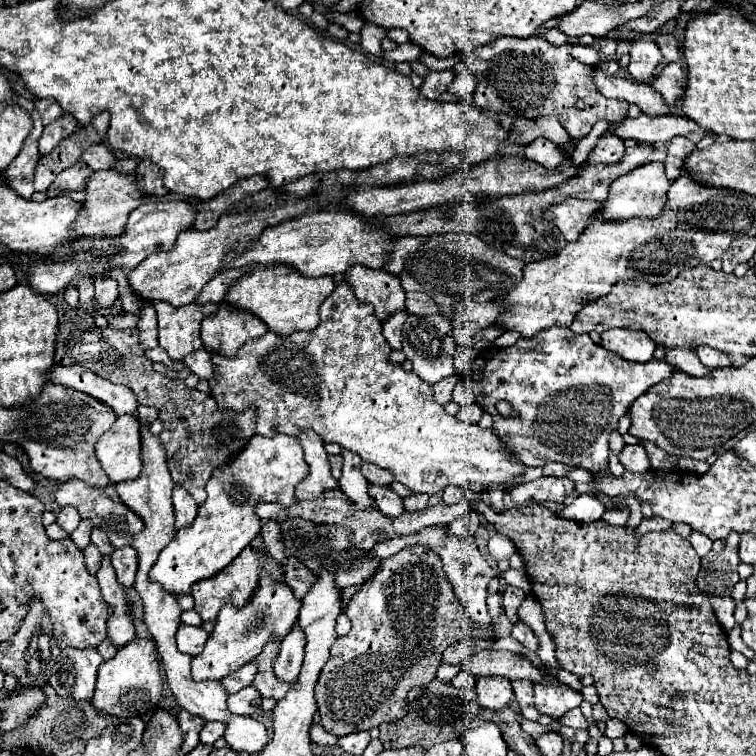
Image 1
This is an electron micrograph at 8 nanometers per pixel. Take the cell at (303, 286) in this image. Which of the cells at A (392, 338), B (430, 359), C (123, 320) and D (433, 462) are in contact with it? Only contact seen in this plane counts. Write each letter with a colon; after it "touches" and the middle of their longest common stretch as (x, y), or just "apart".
A: apart
B: apart
C: apart
D: touches (310, 329)

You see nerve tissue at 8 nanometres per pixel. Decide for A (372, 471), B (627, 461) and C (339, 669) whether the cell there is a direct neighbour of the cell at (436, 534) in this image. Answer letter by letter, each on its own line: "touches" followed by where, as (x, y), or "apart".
A: apart
B: apart
C: touches (444, 572)

